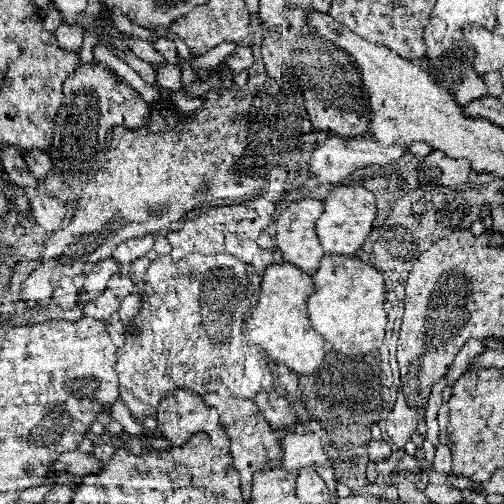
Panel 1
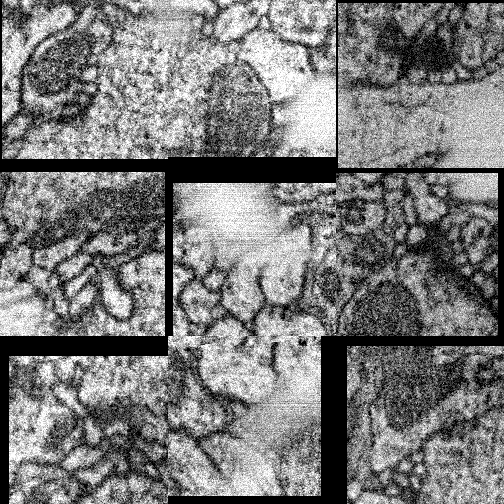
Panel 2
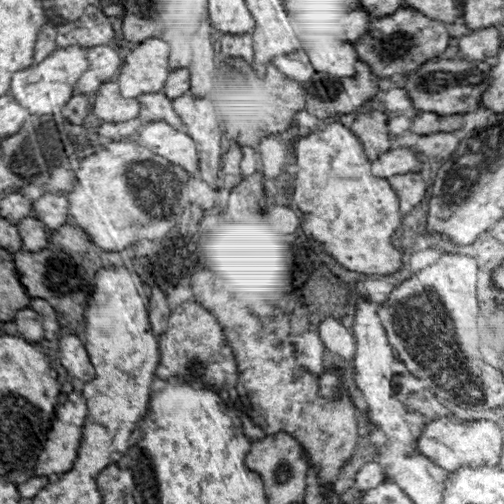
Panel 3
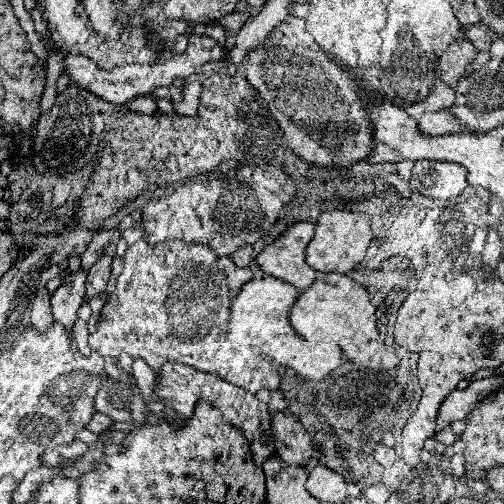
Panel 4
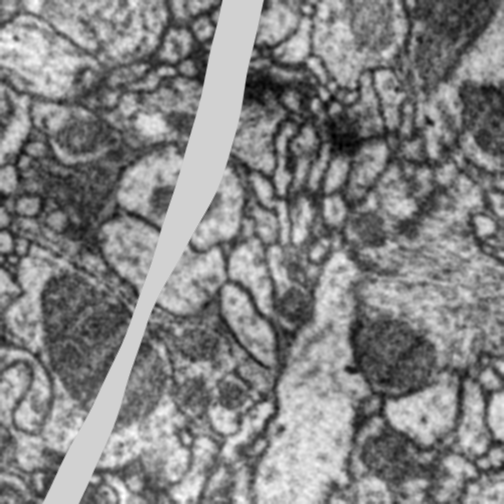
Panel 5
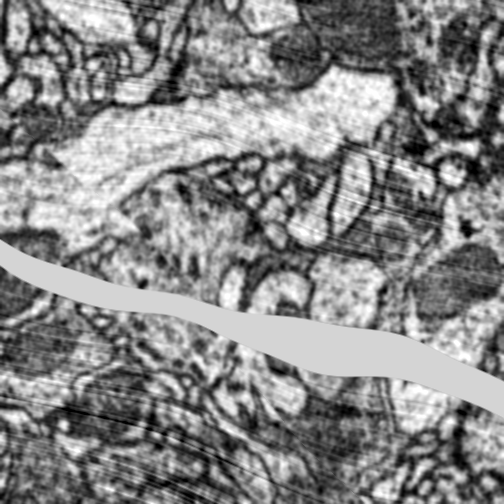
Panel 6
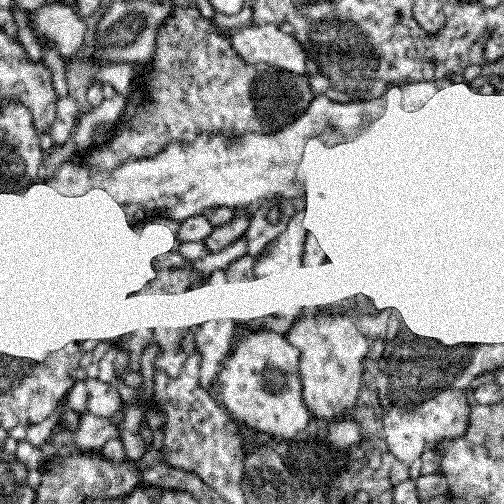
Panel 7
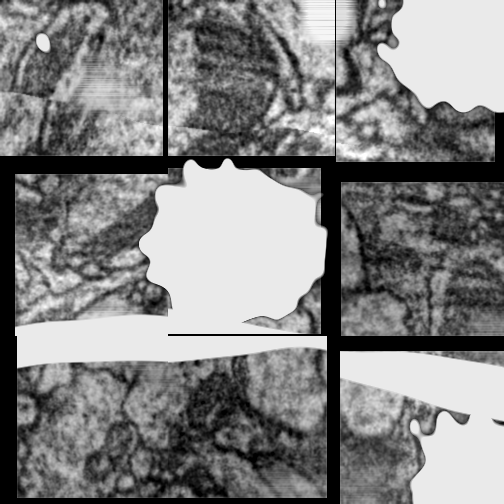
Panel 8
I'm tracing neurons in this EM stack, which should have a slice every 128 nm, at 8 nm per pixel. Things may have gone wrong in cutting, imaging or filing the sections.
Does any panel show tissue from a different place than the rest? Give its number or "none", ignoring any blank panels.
3

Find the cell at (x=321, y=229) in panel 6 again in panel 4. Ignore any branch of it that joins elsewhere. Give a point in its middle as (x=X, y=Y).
(x=282, y=259)

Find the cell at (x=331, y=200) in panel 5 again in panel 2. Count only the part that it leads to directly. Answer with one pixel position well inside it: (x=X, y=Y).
(x=108, y=245)

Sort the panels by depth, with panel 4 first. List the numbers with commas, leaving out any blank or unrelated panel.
4, 1, 8, 2, 5, 7, 6

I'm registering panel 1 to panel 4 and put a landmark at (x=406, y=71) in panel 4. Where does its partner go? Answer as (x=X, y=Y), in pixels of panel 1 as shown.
(x=450, y=55)

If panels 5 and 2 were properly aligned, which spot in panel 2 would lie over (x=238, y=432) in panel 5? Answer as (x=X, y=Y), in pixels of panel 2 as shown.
(x=375, y=196)

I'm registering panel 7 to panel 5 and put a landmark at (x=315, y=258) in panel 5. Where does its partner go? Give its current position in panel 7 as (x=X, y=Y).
(x=228, y=214)

